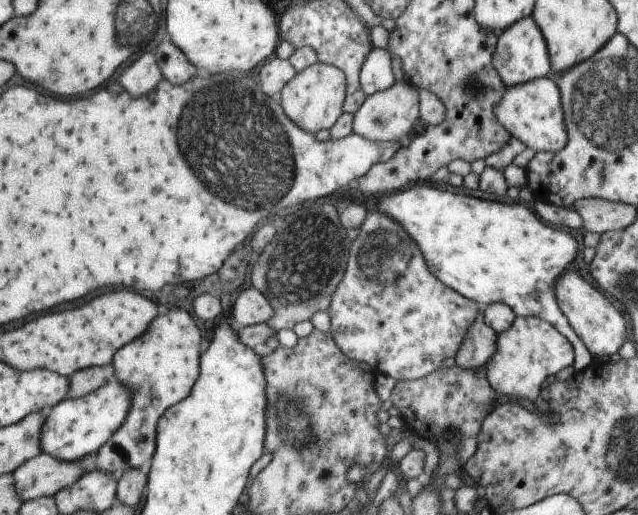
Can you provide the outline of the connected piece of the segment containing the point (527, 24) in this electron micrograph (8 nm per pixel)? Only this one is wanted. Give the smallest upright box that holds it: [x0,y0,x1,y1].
[494,17,552,87]

